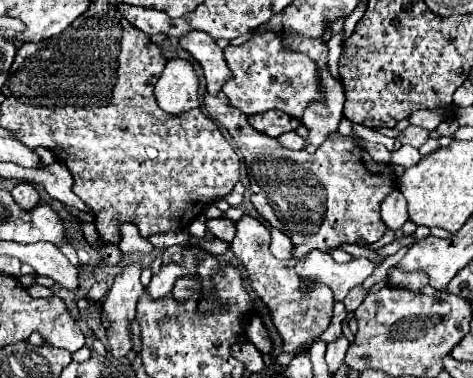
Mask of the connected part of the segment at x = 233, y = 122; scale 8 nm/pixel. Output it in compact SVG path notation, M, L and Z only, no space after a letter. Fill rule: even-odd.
M224 93L206 95L204 103L208 113L228 129L228 133L232 135L232 139L236 141L236 147L240 149L244 157L248 179L250 179L252 205L272 227L284 231L292 239L292 243L296 245L294 249L296 259L304 257L312 249L328 251L330 247L340 247L342 243L364 241L372 245L384 235L386 225L380 219L380 203L390 193L390 189L398 185L398 179L390 165L376 163L366 153L366 149L350 141L324 141L314 155L306 153L304 149L290 151L290 149L284 149L274 137L260 135L260 131L256 131L248 123L248 117L242 111L238 111L238 107L232 107L228 103L228 97Z

